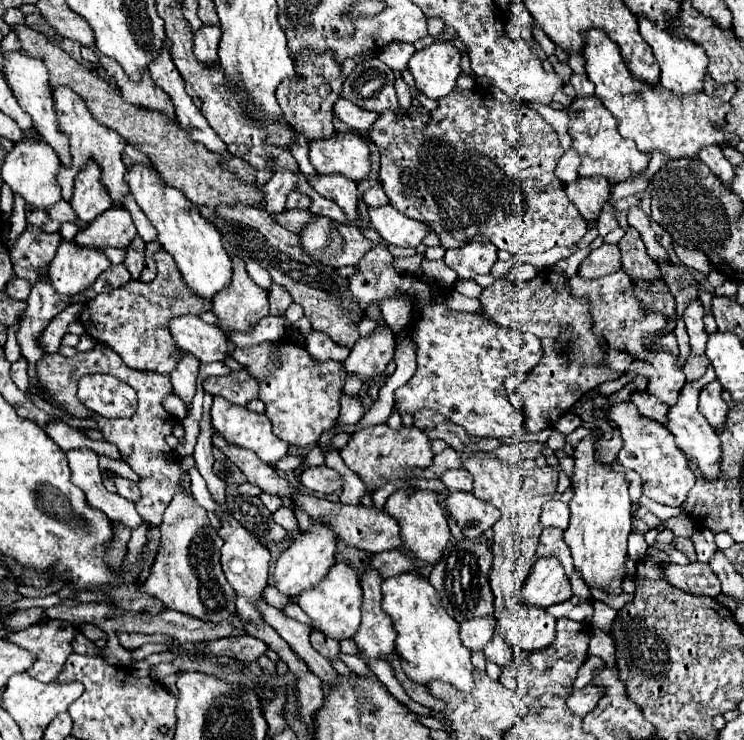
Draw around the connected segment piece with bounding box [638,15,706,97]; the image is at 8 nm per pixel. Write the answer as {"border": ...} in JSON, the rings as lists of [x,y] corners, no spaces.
{"border":[[[638,15],[638,27],[640,27],[640,35],[644,37],[644,41],[652,47],[654,57],[660,65],[660,85],[670,89],[674,95],[690,95],[690,93],[700,93],[702,91],[702,83],[704,83],[704,75],[706,75],[706,53],[704,49],[690,41],[688,37],[676,37],[674,31],[658,27],[654,21],[650,21],[644,15]]]}

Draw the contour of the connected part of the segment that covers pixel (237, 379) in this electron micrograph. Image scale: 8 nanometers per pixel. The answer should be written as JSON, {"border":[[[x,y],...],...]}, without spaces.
{"border":[[[246,369],[228,373],[224,377],[208,377],[202,381],[202,387],[210,395],[222,395],[230,403],[246,405],[252,399],[258,399],[258,383],[250,377]]]}

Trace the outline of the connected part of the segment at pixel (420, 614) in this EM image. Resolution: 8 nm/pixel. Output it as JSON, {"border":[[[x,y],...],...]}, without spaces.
{"border":[[[402,573],[402,575],[394,575],[382,581],[382,609],[392,617],[394,621],[394,629],[398,633],[396,637],[396,653],[402,657],[402,667],[408,673],[408,677],[416,683],[430,683],[430,679],[440,679],[446,683],[452,683],[456,689],[460,689],[462,693],[470,693],[474,689],[474,681],[472,681],[472,671],[474,665],[470,663],[470,651],[462,645],[460,641],[460,633],[458,633],[458,623],[446,613],[446,609],[442,609],[440,605],[440,597],[436,593],[436,589],[430,585],[430,581],[422,575],[416,573]]]}

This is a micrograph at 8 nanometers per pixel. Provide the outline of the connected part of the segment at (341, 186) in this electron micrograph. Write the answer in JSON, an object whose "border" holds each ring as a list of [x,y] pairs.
{"border":[[[316,173],[316,175],[310,175],[306,179],[308,179],[308,183],[314,191],[318,191],[322,197],[338,203],[354,225],[360,223],[360,217],[356,213],[358,193],[356,193],[356,183],[354,181],[346,179],[342,173],[332,173],[332,175]]]}

